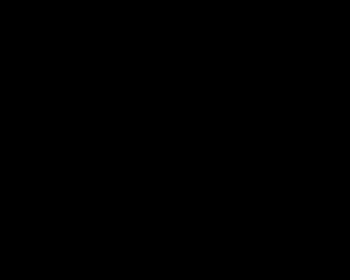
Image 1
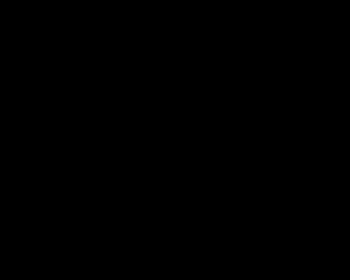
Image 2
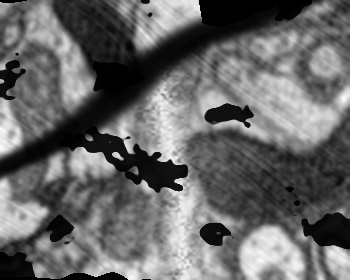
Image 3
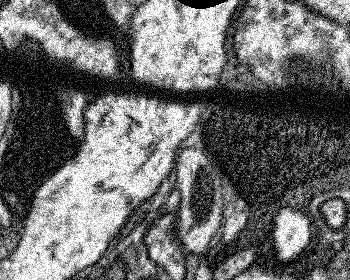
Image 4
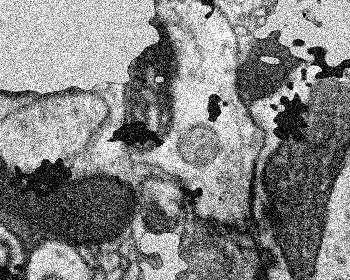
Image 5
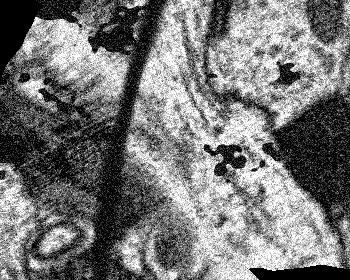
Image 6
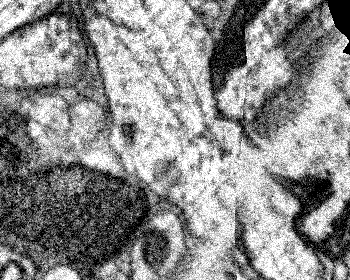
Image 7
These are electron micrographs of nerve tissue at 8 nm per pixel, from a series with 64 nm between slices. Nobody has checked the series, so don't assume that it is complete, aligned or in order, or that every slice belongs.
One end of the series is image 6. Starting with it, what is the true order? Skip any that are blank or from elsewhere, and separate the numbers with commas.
6, 4, 7, 3, 5

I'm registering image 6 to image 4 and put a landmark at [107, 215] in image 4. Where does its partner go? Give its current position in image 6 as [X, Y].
[241, 228]

